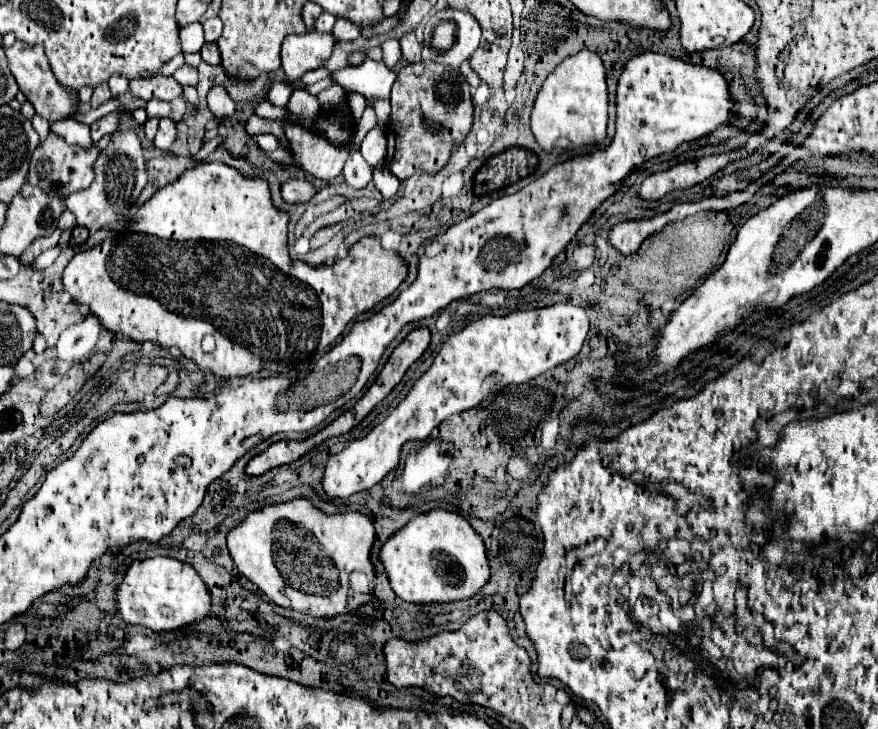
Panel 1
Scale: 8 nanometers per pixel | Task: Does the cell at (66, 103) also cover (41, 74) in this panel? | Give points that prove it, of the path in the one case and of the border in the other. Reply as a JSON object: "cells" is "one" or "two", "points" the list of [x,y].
{"cells":"one","points":[[55,88]]}

